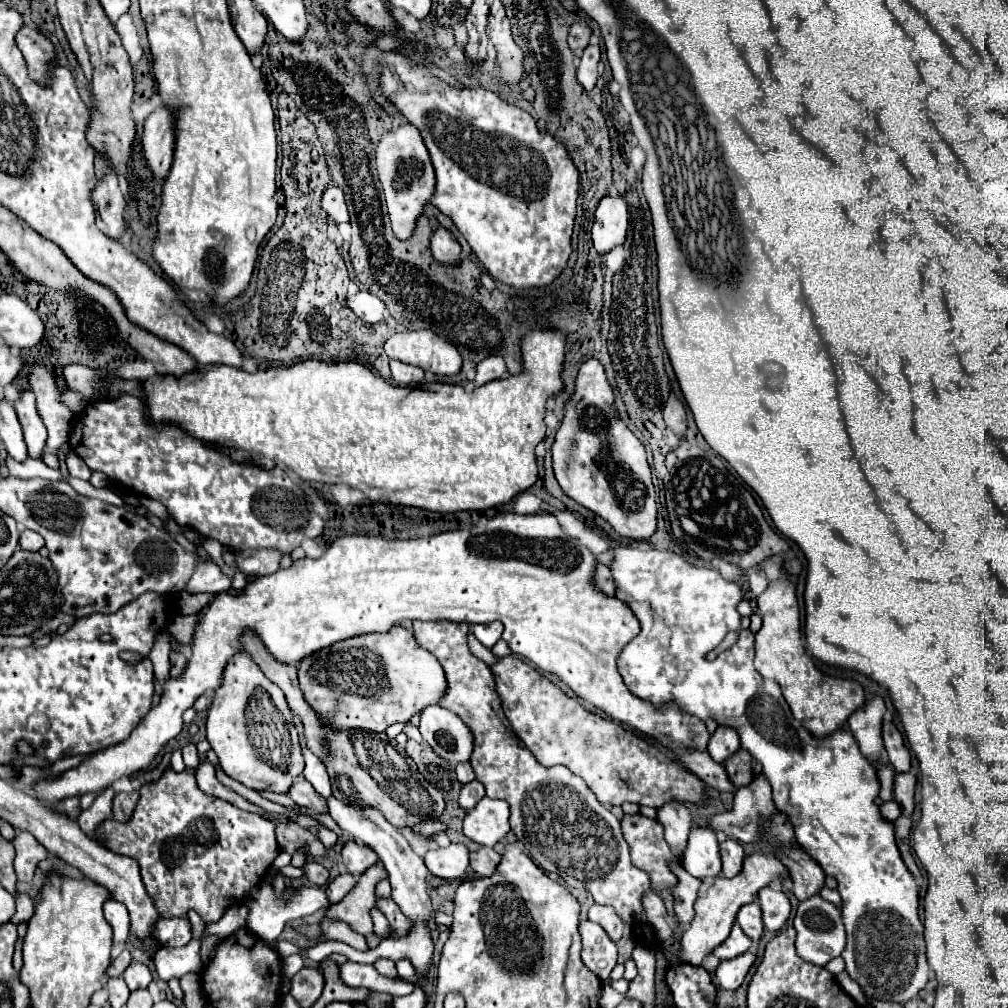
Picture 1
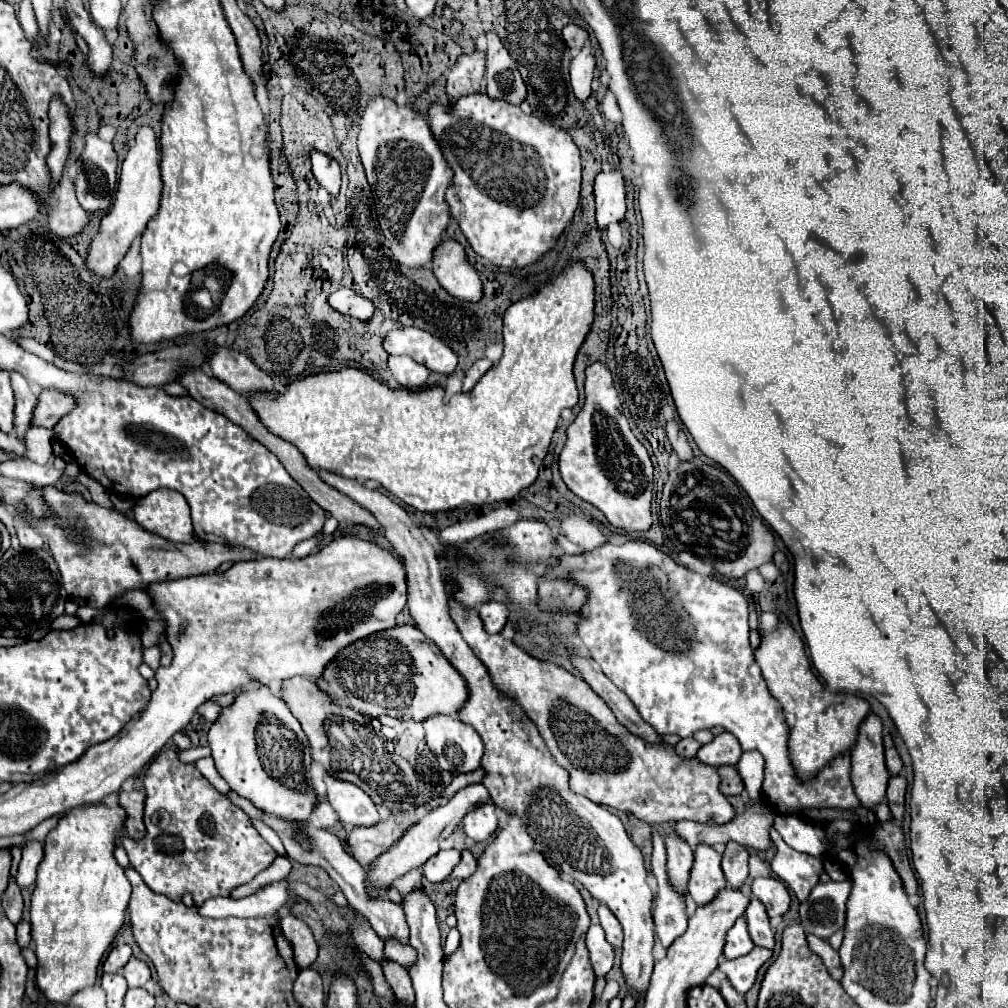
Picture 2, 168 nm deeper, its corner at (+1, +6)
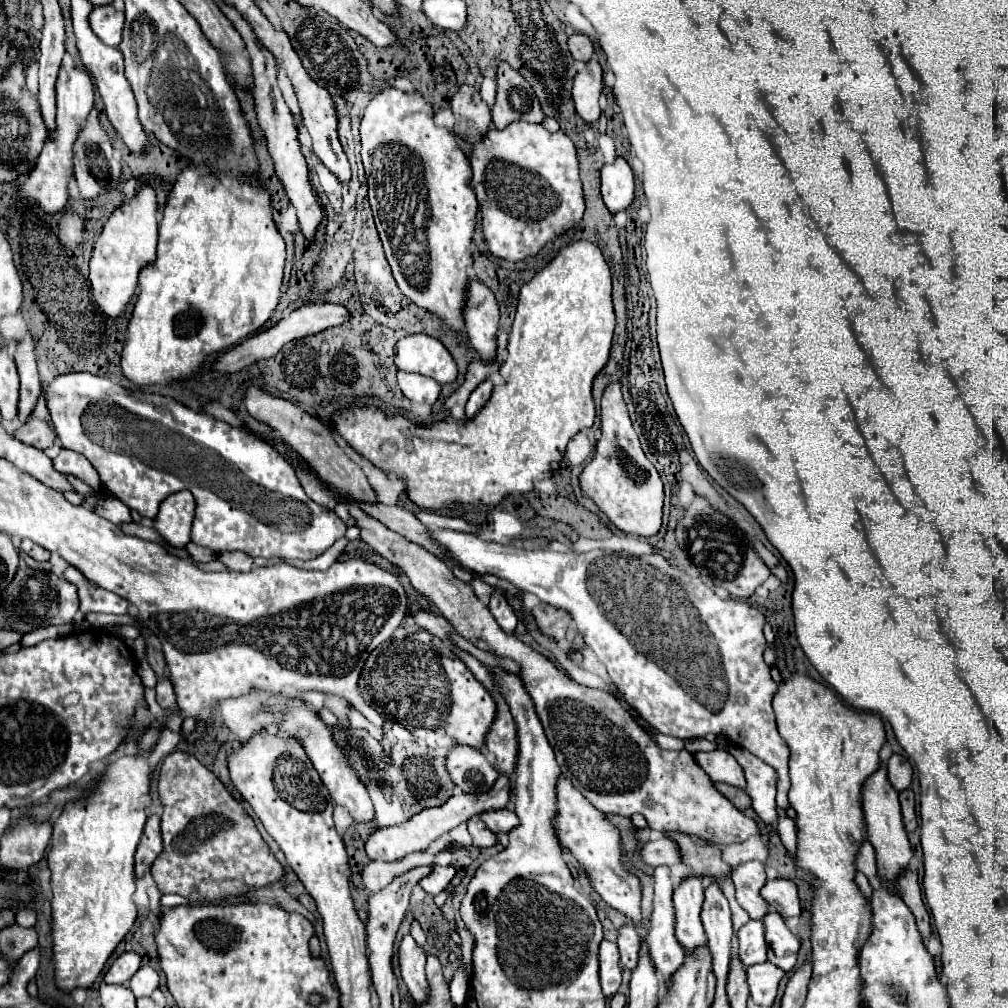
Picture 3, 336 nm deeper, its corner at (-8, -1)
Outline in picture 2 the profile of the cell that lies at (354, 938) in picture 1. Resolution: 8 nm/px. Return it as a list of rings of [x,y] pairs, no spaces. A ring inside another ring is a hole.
[[[389,960],[387,966],[382,966],[384,976],[392,987],[395,996],[404,1004],[415,1006],[415,992],[412,981],[405,968],[395,964],[393,960]]]

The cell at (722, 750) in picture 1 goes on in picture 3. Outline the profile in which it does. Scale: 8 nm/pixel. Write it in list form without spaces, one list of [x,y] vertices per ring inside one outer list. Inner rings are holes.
[[[714,749],[708,753],[696,753],[696,761],[702,765],[702,769],[710,775],[714,783],[722,781],[744,789],[746,781],[742,775],[742,767],[738,767],[738,761],[728,751]]]

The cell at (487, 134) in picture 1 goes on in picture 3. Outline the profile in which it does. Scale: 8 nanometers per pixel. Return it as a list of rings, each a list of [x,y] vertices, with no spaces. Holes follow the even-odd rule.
[[[514,121],[506,129],[490,127],[466,155],[472,167],[470,187],[476,191],[482,213],[482,235],[494,257],[518,263],[542,251],[542,247],[558,235],[572,229],[584,213],[584,191],[580,181],[580,165],[572,139],[566,133],[550,133],[542,125]]]

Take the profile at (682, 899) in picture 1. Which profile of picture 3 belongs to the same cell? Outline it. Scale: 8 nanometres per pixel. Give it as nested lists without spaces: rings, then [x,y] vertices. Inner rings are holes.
[[[660,865],[654,869],[654,911],[650,917],[650,931],[646,943],[650,949],[652,963],[656,965],[662,983],[668,983],[676,967],[682,965],[686,951],[674,935],[674,903],[672,903],[672,881],[670,867]]]

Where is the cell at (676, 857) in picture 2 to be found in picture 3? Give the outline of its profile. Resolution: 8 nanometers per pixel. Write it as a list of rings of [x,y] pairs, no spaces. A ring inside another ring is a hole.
[[[686,877],[674,887],[674,909],[676,909],[676,939],[690,953],[694,947],[706,941],[702,931],[700,909],[704,899],[704,885],[700,877]]]

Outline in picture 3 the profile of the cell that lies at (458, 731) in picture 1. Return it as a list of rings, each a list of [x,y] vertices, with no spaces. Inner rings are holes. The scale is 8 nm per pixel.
[[[454,745],[446,757],[446,769],[464,793],[488,791],[498,777],[486,755],[470,745]]]

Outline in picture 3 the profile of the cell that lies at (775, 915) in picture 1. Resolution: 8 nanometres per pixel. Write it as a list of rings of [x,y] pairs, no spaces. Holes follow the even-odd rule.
[[[788,879],[766,881],[760,895],[768,903],[768,907],[778,911],[784,919],[800,915],[800,899],[796,893],[796,885],[792,881]]]

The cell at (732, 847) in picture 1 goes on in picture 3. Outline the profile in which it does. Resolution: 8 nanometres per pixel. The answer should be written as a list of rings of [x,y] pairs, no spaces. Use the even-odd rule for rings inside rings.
[[[744,861],[732,869],[732,881],[736,885],[736,901],[752,919],[762,919],[768,911],[766,901],[760,899],[760,889],[766,883],[764,865],[760,861]]]

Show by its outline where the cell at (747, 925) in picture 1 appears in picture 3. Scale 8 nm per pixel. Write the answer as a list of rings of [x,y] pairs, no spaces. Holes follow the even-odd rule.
[[[772,909],[766,913],[762,921],[766,929],[768,961],[784,971],[790,971],[796,965],[796,953],[800,947],[798,937],[784,925],[784,919]]]

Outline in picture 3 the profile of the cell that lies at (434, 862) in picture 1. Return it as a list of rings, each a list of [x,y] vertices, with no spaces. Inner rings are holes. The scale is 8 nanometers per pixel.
[[[436,865],[434,871],[432,871],[426,879],[420,881],[420,885],[424,887],[426,893],[438,895],[440,891],[444,891],[444,889],[450,885],[450,881],[454,879],[454,875],[456,875],[456,869],[454,869],[452,865],[446,865],[446,867]]]

